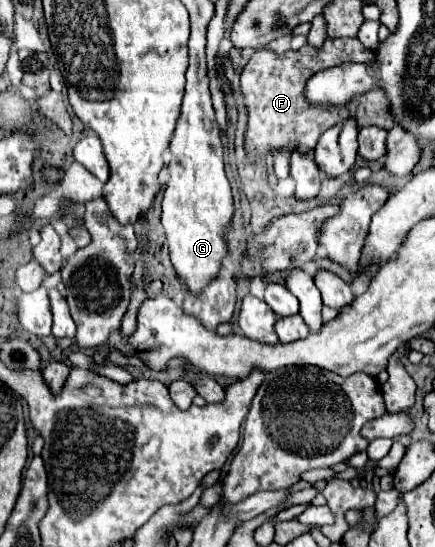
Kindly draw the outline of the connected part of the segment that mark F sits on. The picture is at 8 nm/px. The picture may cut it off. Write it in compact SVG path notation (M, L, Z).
M326 38L322 48L304 46L296 52L284 54L276 54L272 50L258 50L240 74L240 92L244 96L244 104L248 110L248 128L244 134L248 158L256 160L260 154L280 148L286 148L290 152L310 152L314 150L324 130L344 120L356 120L360 128L380 126L384 130L390 130L394 126L394 120L388 112L384 92L380 90L368 92L366 96L356 98L356 102L344 108L314 108L304 100L304 84L316 72L344 62L368 62L372 58L374 52L364 48L358 38Z

